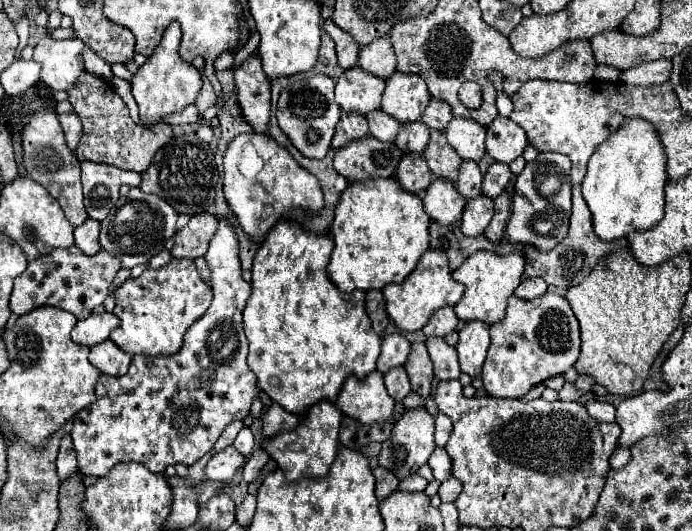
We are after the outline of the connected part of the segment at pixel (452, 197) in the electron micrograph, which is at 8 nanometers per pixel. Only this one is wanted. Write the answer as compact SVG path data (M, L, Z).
M434 178L424 192L426 214L444 226L450 226L462 218L464 204L466 198L456 190L456 184L444 178Z

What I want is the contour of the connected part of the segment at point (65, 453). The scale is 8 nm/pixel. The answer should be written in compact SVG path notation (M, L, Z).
M66 434L66 436L62 438L62 442L60 442L60 452L58 452L56 468L58 468L60 480L66 480L70 474L76 472L76 452L74 452L70 434Z

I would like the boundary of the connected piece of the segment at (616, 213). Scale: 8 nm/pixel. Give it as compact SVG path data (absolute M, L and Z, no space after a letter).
M626 118L626 122L594 150L582 182L582 196L592 212L598 238L610 242L660 222L664 216L666 180L666 152L658 130L644 118Z

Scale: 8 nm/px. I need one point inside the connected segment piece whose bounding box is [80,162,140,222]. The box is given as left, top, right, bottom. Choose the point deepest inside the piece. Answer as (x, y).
(101, 183)

